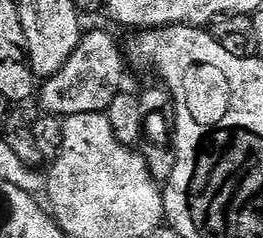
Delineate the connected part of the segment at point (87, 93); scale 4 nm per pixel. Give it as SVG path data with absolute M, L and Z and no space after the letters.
M84 31L82 38L79 40L77 50L69 54L69 62L57 70L57 74L46 77L42 81L41 87L37 92L37 101L44 113L66 118L73 114L93 114L94 112L106 113L108 106L117 98L117 94L124 91L123 84L123 60L125 64L125 52L119 49L119 44L115 41L115 36L111 32L91 32Z

